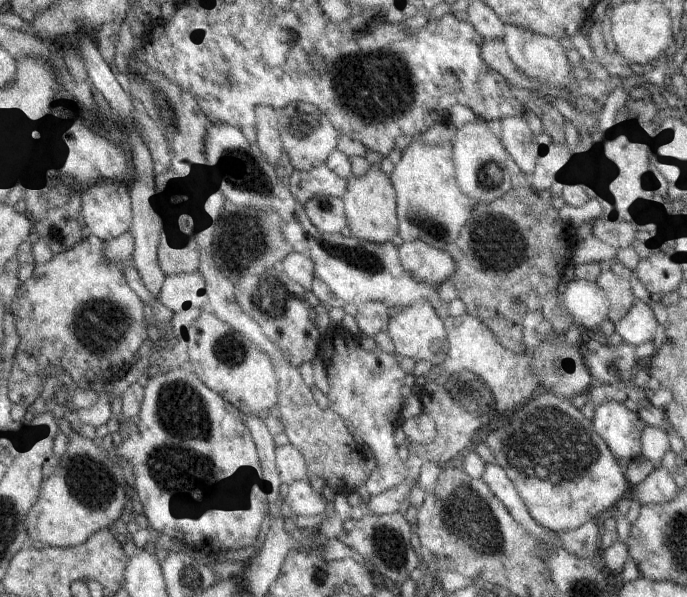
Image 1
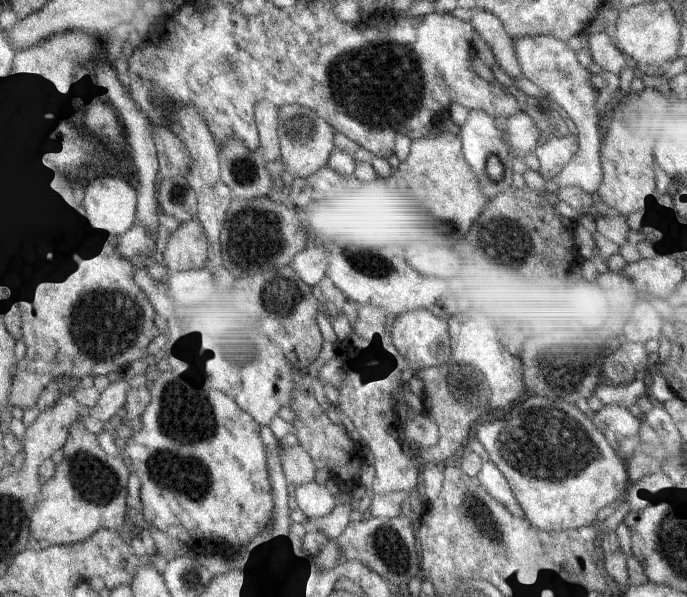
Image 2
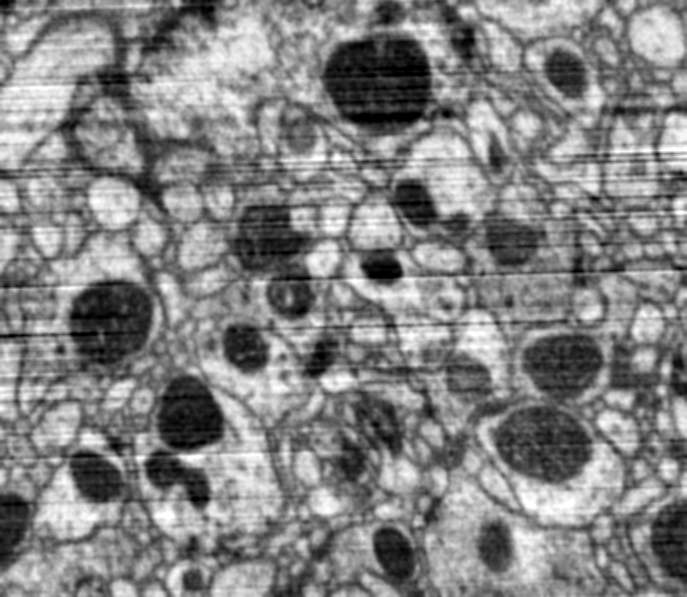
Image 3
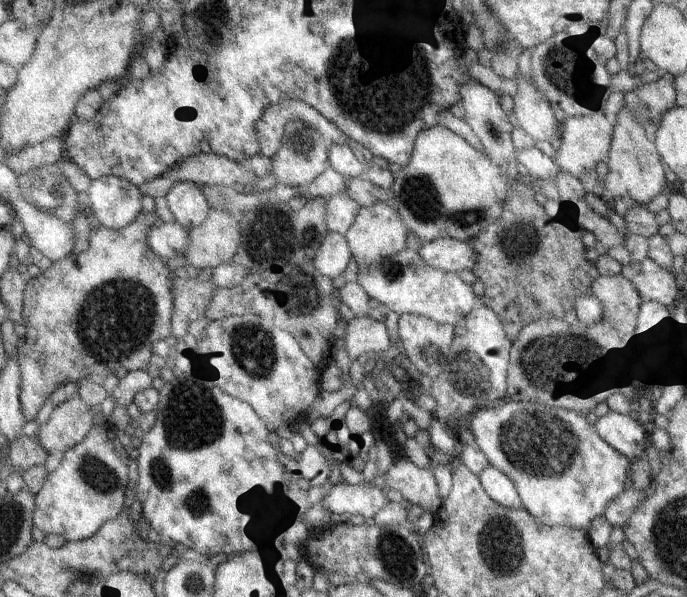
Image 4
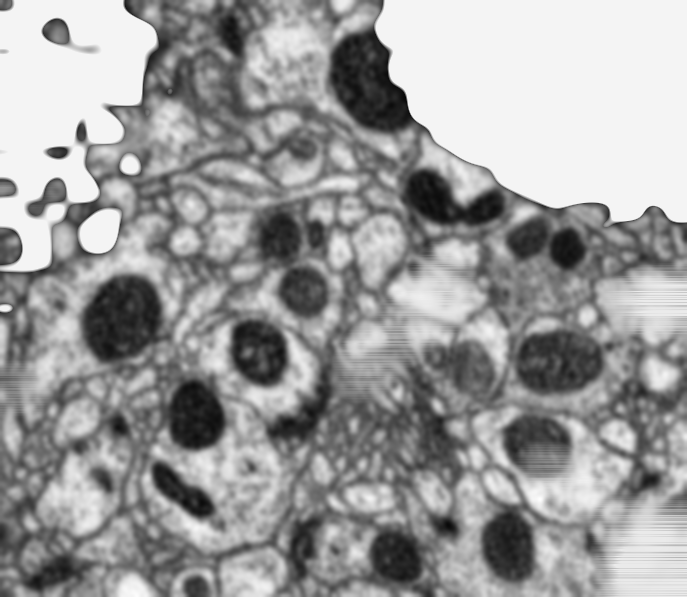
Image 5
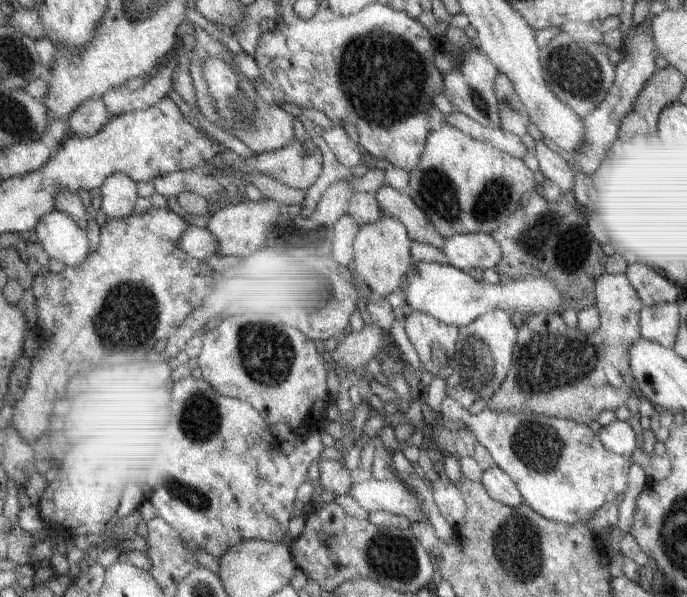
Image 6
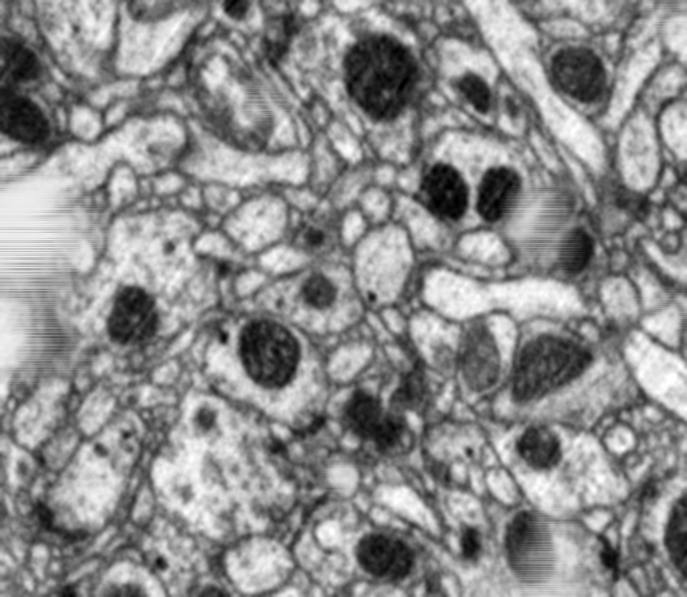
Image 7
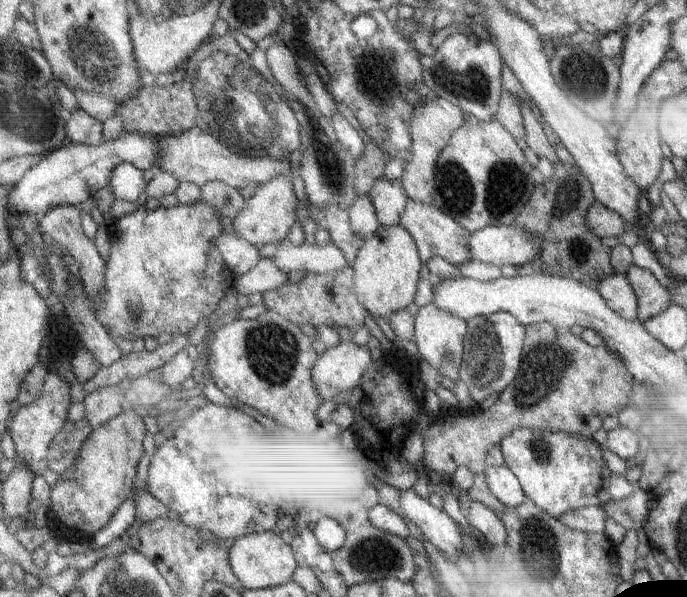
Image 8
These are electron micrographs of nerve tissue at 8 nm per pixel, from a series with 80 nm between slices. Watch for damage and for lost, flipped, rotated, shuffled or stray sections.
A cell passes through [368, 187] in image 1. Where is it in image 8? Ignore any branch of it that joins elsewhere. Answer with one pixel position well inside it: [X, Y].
[386, 271]

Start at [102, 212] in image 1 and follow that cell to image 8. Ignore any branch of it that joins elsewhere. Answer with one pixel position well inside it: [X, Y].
[128, 183]

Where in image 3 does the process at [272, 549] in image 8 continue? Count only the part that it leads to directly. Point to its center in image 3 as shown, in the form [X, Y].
[240, 588]

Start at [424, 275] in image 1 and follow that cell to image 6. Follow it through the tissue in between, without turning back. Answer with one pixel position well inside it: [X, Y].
[478, 252]

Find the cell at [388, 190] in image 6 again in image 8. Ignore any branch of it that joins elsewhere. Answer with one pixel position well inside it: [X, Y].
[437, 235]

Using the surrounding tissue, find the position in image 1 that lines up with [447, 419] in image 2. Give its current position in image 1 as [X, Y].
[447, 419]

